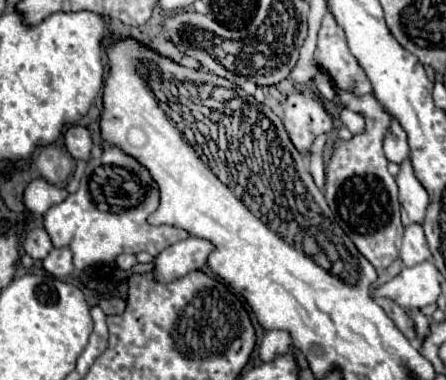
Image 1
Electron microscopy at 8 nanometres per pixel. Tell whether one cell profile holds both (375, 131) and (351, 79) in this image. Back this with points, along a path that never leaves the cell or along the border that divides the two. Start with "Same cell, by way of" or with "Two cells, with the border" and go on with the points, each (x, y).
Two cells, with the border (337, 90), (350, 91), (351, 93), (353, 93), (353, 95), (356, 95), (357, 97), (373, 94)

